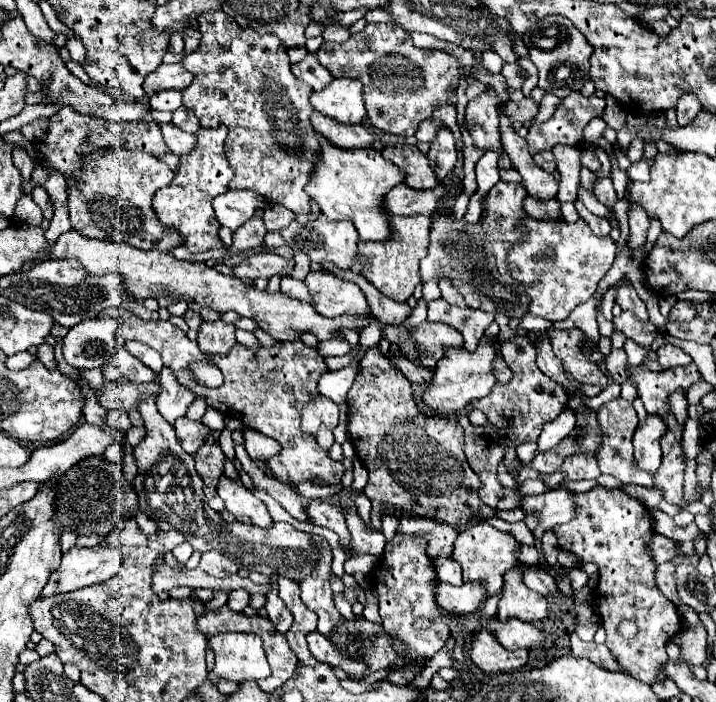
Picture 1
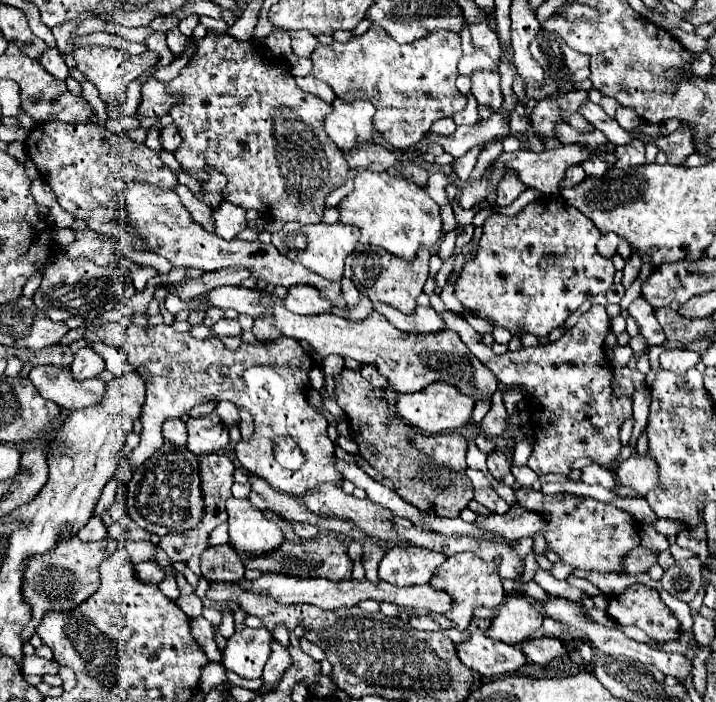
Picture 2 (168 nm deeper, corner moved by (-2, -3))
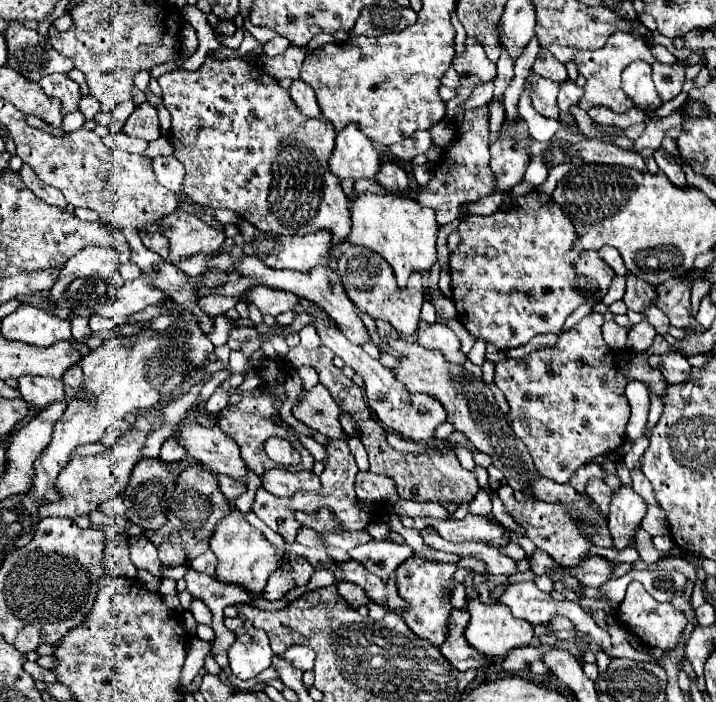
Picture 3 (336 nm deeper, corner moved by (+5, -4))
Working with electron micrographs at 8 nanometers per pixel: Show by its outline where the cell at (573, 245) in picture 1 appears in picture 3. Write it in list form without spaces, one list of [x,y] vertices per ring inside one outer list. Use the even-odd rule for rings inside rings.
[[[541,191],[515,197],[509,211],[495,211],[491,215],[467,215],[459,225],[459,233],[461,245],[449,257],[457,321],[463,323],[463,327],[473,337],[483,337],[501,351],[521,347],[541,333],[561,333],[565,319],[581,303],[599,301],[615,277],[615,271],[599,259],[597,251],[573,249],[579,235],[571,219],[563,213],[561,205],[555,203],[551,195]]]

